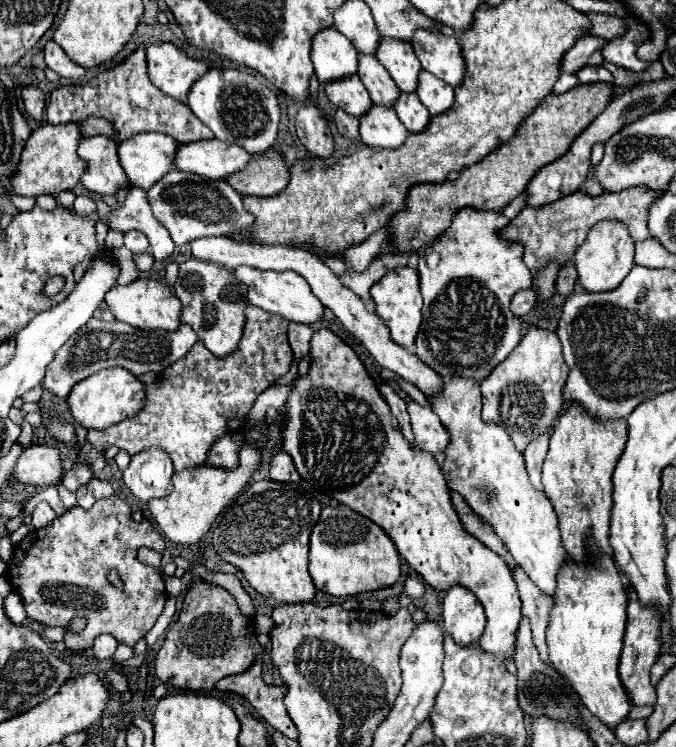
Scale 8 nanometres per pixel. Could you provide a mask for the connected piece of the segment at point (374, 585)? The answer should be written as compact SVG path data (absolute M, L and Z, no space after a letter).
M346 505L324 507L320 521L310 535L310 575L316 589L334 597L356 595L382 587L392 587L400 579L402 557L394 541L374 521Z

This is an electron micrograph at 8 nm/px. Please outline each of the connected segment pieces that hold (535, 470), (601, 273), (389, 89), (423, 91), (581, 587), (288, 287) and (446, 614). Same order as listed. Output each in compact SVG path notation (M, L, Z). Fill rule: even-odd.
M544 433L544 435L536 437L536 441L532 441L532 443L526 447L526 451L524 451L528 477L530 477L530 481L532 481L532 485L534 485L536 489L542 489L540 473L542 473L544 457L546 457L546 453L548 453L548 441L550 441L550 433Z
M618 221L596 223L586 241L576 249L574 267L578 271L578 283L588 293L604 293L616 289L634 267L634 241L630 239L626 227Z
M360 53L358 77L364 83L364 87L368 89L372 101L378 103L378 105L392 107L394 101L400 95L400 89L392 81L390 73L378 63L378 59L374 55L372 57L364 57L364 53Z
M424 69L420 71L420 77L418 77L416 95L426 105L430 115L444 113L446 109L452 107L452 101L454 101L454 89Z
M598 559L580 569L568 561L558 575L558 589L548 625L548 653L554 667L568 679L582 703L612 731L620 721L628 719L632 699L620 685L618 661L626 627L628 595L612 559Z
M240 267L234 269L234 275L238 281L248 285L248 301L268 313L276 313L282 315L288 321L296 321L296 323L314 323L318 319L322 319L322 309L324 305L314 297L314 293L310 291L308 281L304 281L304 277L300 277L298 273L292 271L262 271L262 269L254 269L254 267Z
M452 585L452 589L446 591L442 607L444 633L452 635L458 645L468 647L478 643L484 625L484 607L476 599L476 595L470 589L464 589L462 585Z

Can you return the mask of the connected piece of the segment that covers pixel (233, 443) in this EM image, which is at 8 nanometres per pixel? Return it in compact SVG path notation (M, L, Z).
M234 433L234 435L226 435L218 439L208 453L208 465L220 467L220 469L236 469L238 453L242 445L244 445L242 433Z

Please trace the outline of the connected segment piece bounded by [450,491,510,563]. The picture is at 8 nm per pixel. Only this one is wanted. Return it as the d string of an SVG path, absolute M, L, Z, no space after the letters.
M450 491L450 499L452 499L452 505L454 505L454 509L456 509L456 513L458 513L464 529L466 529L470 535L474 535L476 539L480 539L486 547L490 547L492 551L496 551L496 553L508 563L510 557L506 555L506 549L504 549L502 541L494 535L494 531L490 529L490 525L486 525L486 523L484 523L482 519L478 519L478 517L474 517L472 509L468 509L466 501L464 501L458 493Z

